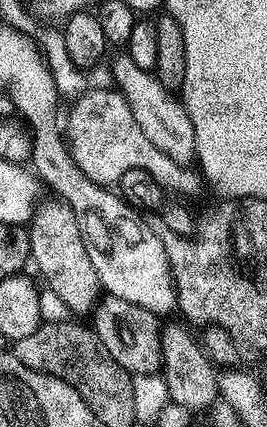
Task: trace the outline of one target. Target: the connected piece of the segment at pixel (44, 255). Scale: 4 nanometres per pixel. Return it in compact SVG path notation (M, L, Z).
M57 201L53 205L44 204L28 222L27 228L31 261L34 266L37 264L44 284L63 299L70 314L92 314L103 290L99 275L91 263L91 255L87 255L83 231L79 231L79 219L75 219L73 208Z

